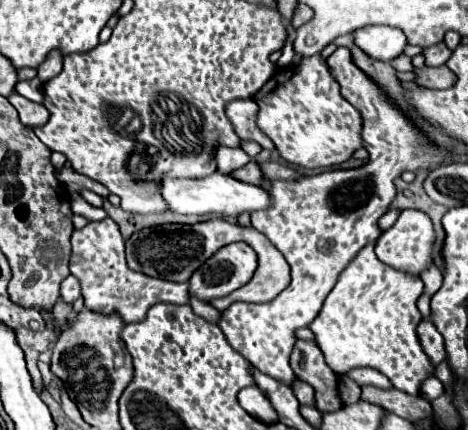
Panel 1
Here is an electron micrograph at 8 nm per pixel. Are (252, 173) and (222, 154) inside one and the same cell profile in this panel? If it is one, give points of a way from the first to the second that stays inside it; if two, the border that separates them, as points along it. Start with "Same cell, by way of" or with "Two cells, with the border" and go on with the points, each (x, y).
Two cells, with the border (232, 174), (235, 171), (238, 171), (239, 169), (245, 167), (245, 165), (247, 165), (247, 163), (249, 163), (249, 161), (252, 160)

